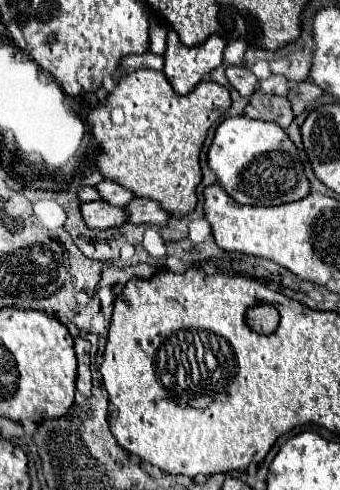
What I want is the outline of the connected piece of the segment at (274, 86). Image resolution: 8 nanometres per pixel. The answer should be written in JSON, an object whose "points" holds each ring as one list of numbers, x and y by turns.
{"points":[[272,74,270,78,260,80,258,84,260,84,260,90,262,90,264,94,286,96,286,92,288,92,288,80,286,80,286,78,282,78,282,76,274,76,274,74]]}

